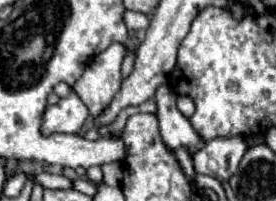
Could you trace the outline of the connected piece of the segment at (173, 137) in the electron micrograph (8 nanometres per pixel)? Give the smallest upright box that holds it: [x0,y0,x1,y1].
[156,86,206,156]

